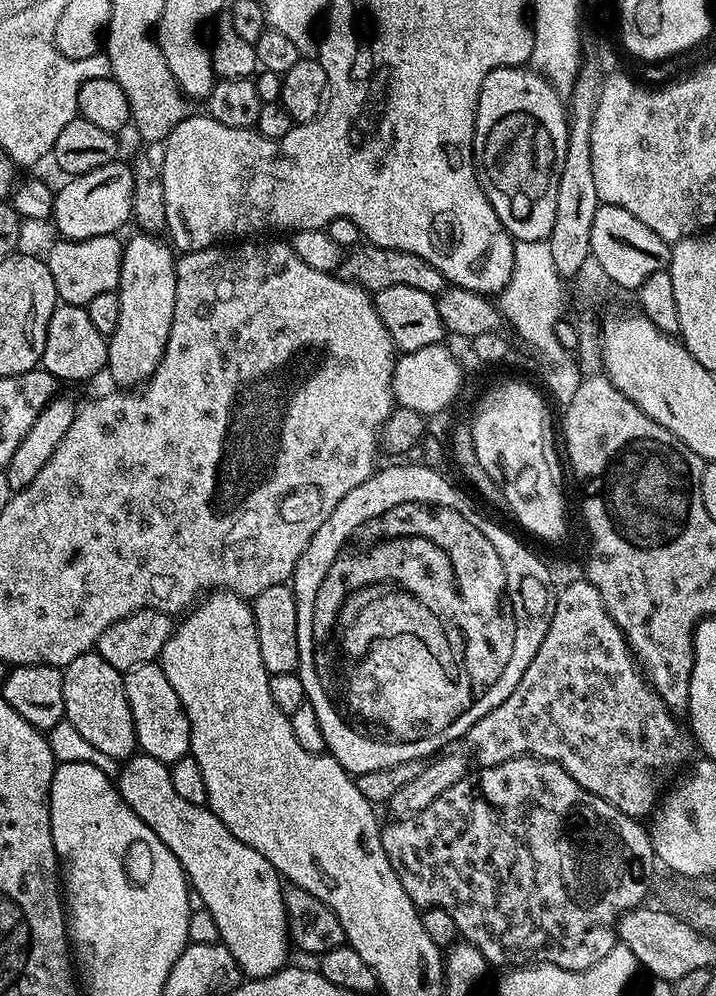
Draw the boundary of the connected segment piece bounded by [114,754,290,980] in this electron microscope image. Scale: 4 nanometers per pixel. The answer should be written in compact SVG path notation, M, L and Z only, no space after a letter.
M133 754L123 761L114 783L119 788L120 797L126 802L126 806L130 806L130 810L134 810L134 814L138 814L138 818L142 818L142 822L146 822L146 826L150 826L150 830L158 834L170 854L178 858L191 891L200 895L199 903L213 916L218 926L220 943L226 946L226 950L230 950L230 954L234 954L234 962L238 962L241 973L257 980L279 972L290 960L288 919L284 909L284 888L280 873L274 865L266 862L266 858L262 858L262 854L258 854L258 850L234 838L234 834L230 834L228 827L218 819L211 808L186 802L186 798L176 793L168 770L169 765L158 762L158 758Z

